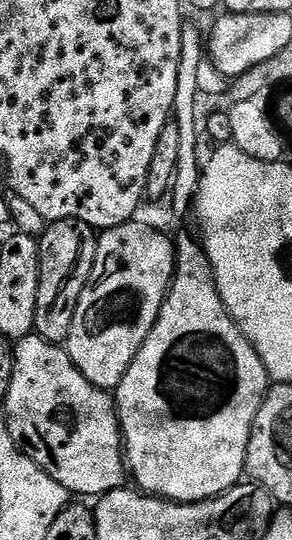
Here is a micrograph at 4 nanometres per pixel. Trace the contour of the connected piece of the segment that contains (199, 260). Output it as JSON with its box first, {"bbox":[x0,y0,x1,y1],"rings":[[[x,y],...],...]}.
{"bbox":[116,238,272,502],"rings":[[[177,238],[174,247],[174,277],[170,280],[170,289],[166,292],[164,303],[160,307],[160,315],[148,335],[144,339],[144,347],[132,359],[124,379],[116,390],[116,404],[118,421],[121,425],[121,435],[124,442],[125,463],[128,466],[129,476],[134,479],[141,492],[158,498],[165,498],[174,502],[194,502],[210,500],[228,492],[243,480],[246,473],[246,456],[248,455],[248,443],[252,435],[252,427],[256,423],[256,415],[262,406],[272,382],[260,355],[256,355],[256,347],[248,343],[248,339],[240,331],[240,327],[232,319],[228,307],[224,307],[224,299],[220,299],[220,291],[214,282],[214,272],[210,269],[210,262],[206,260],[206,251],[202,248],[199,238]]]}

